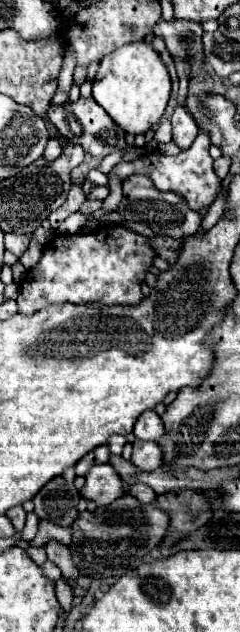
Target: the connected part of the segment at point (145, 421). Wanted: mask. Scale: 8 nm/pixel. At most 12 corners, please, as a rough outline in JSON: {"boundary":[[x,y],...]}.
{"boundary":[[144,411],[134,427],[138,439],[164,435],[156,411]]}

